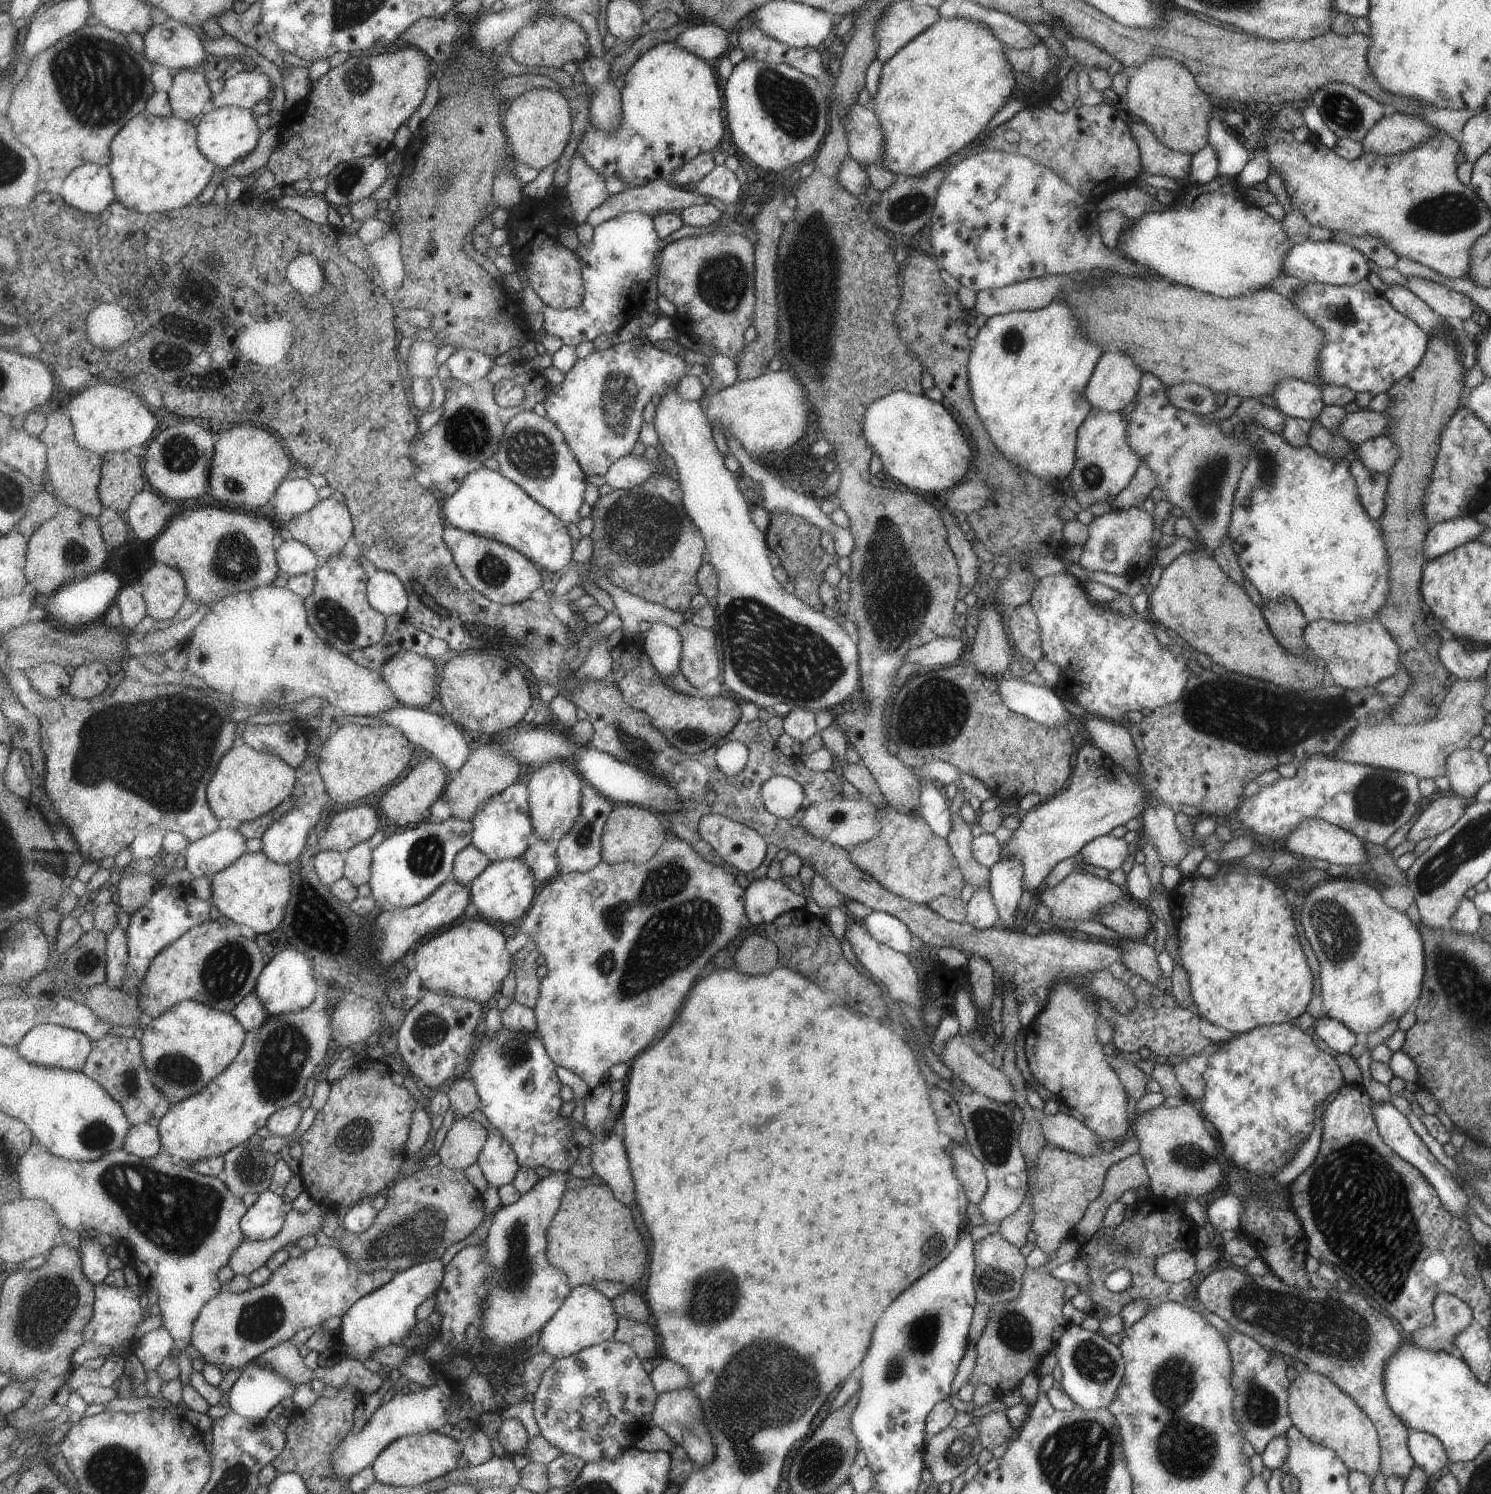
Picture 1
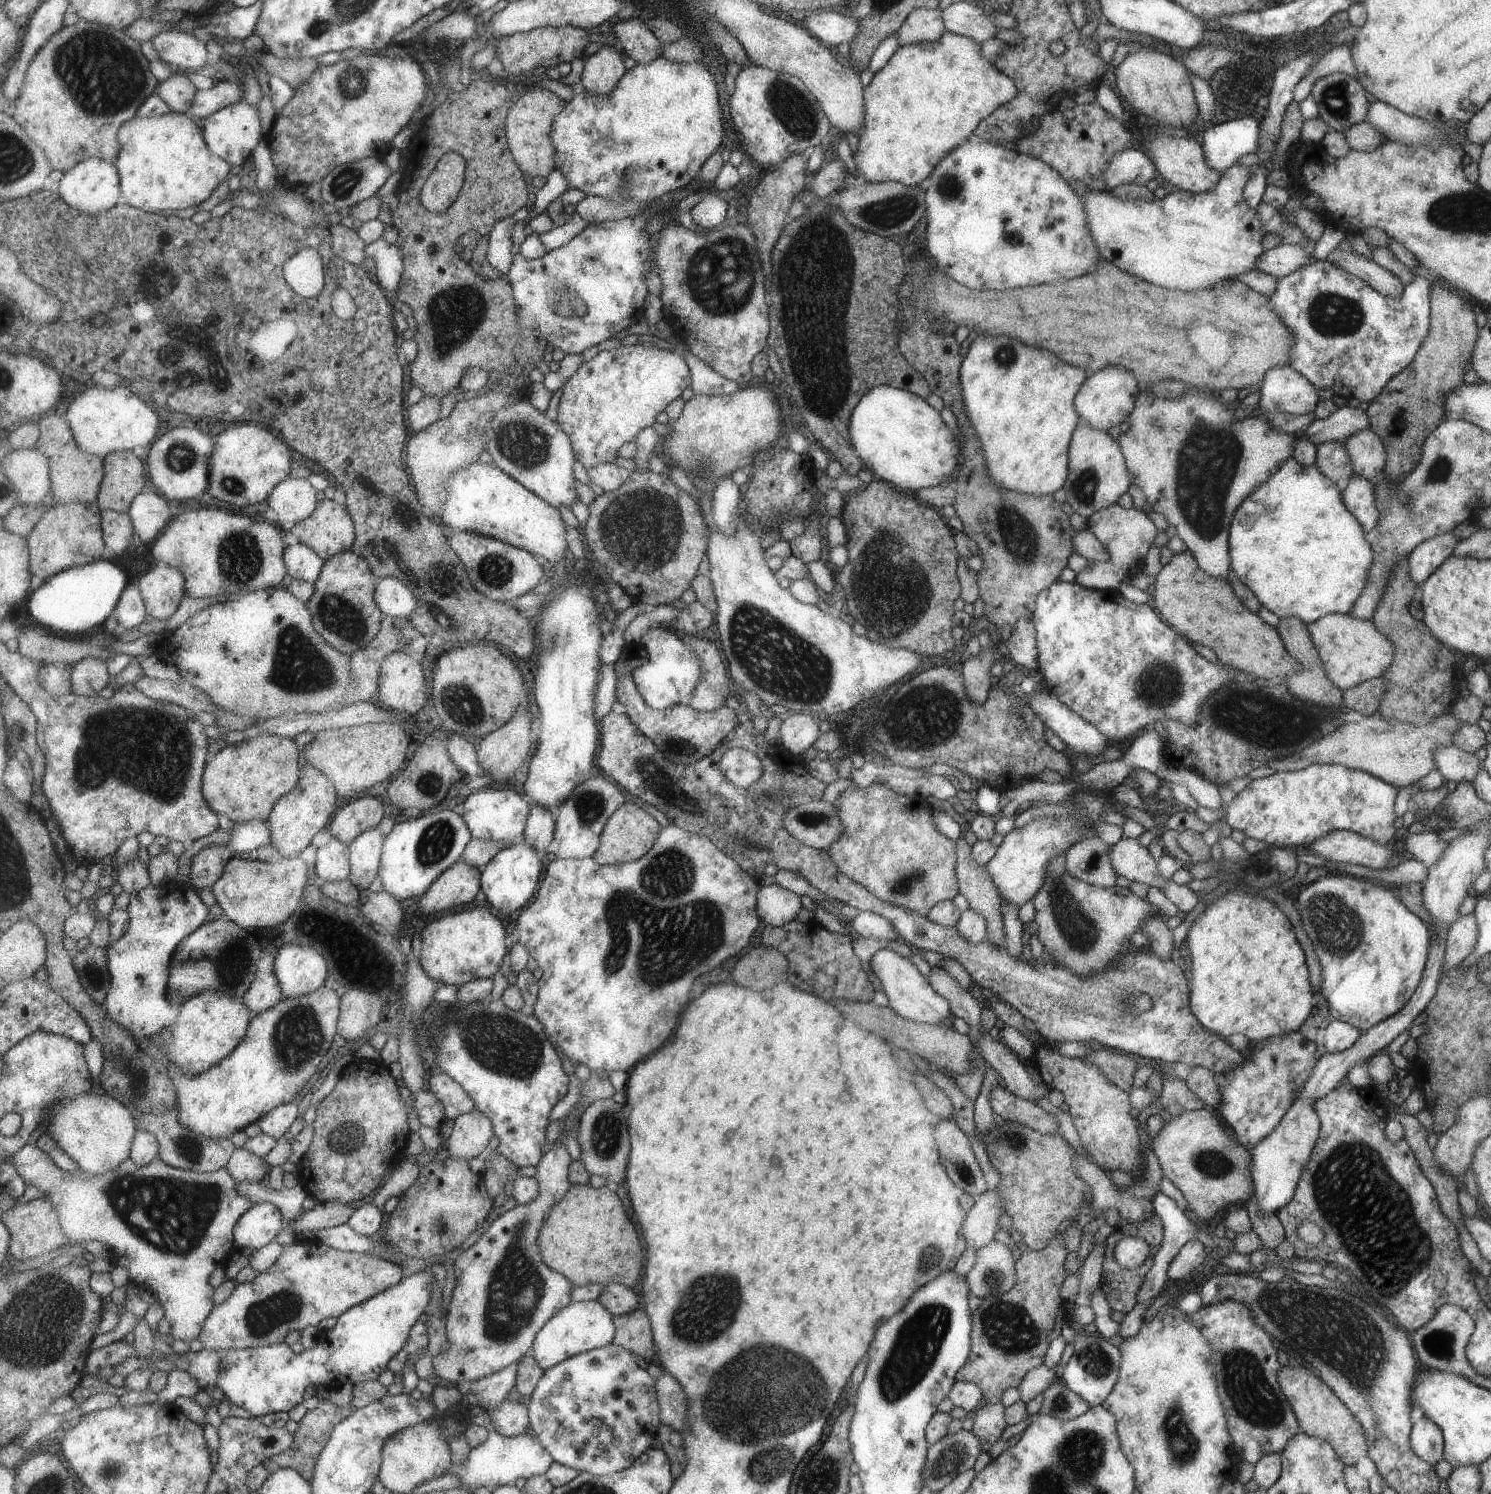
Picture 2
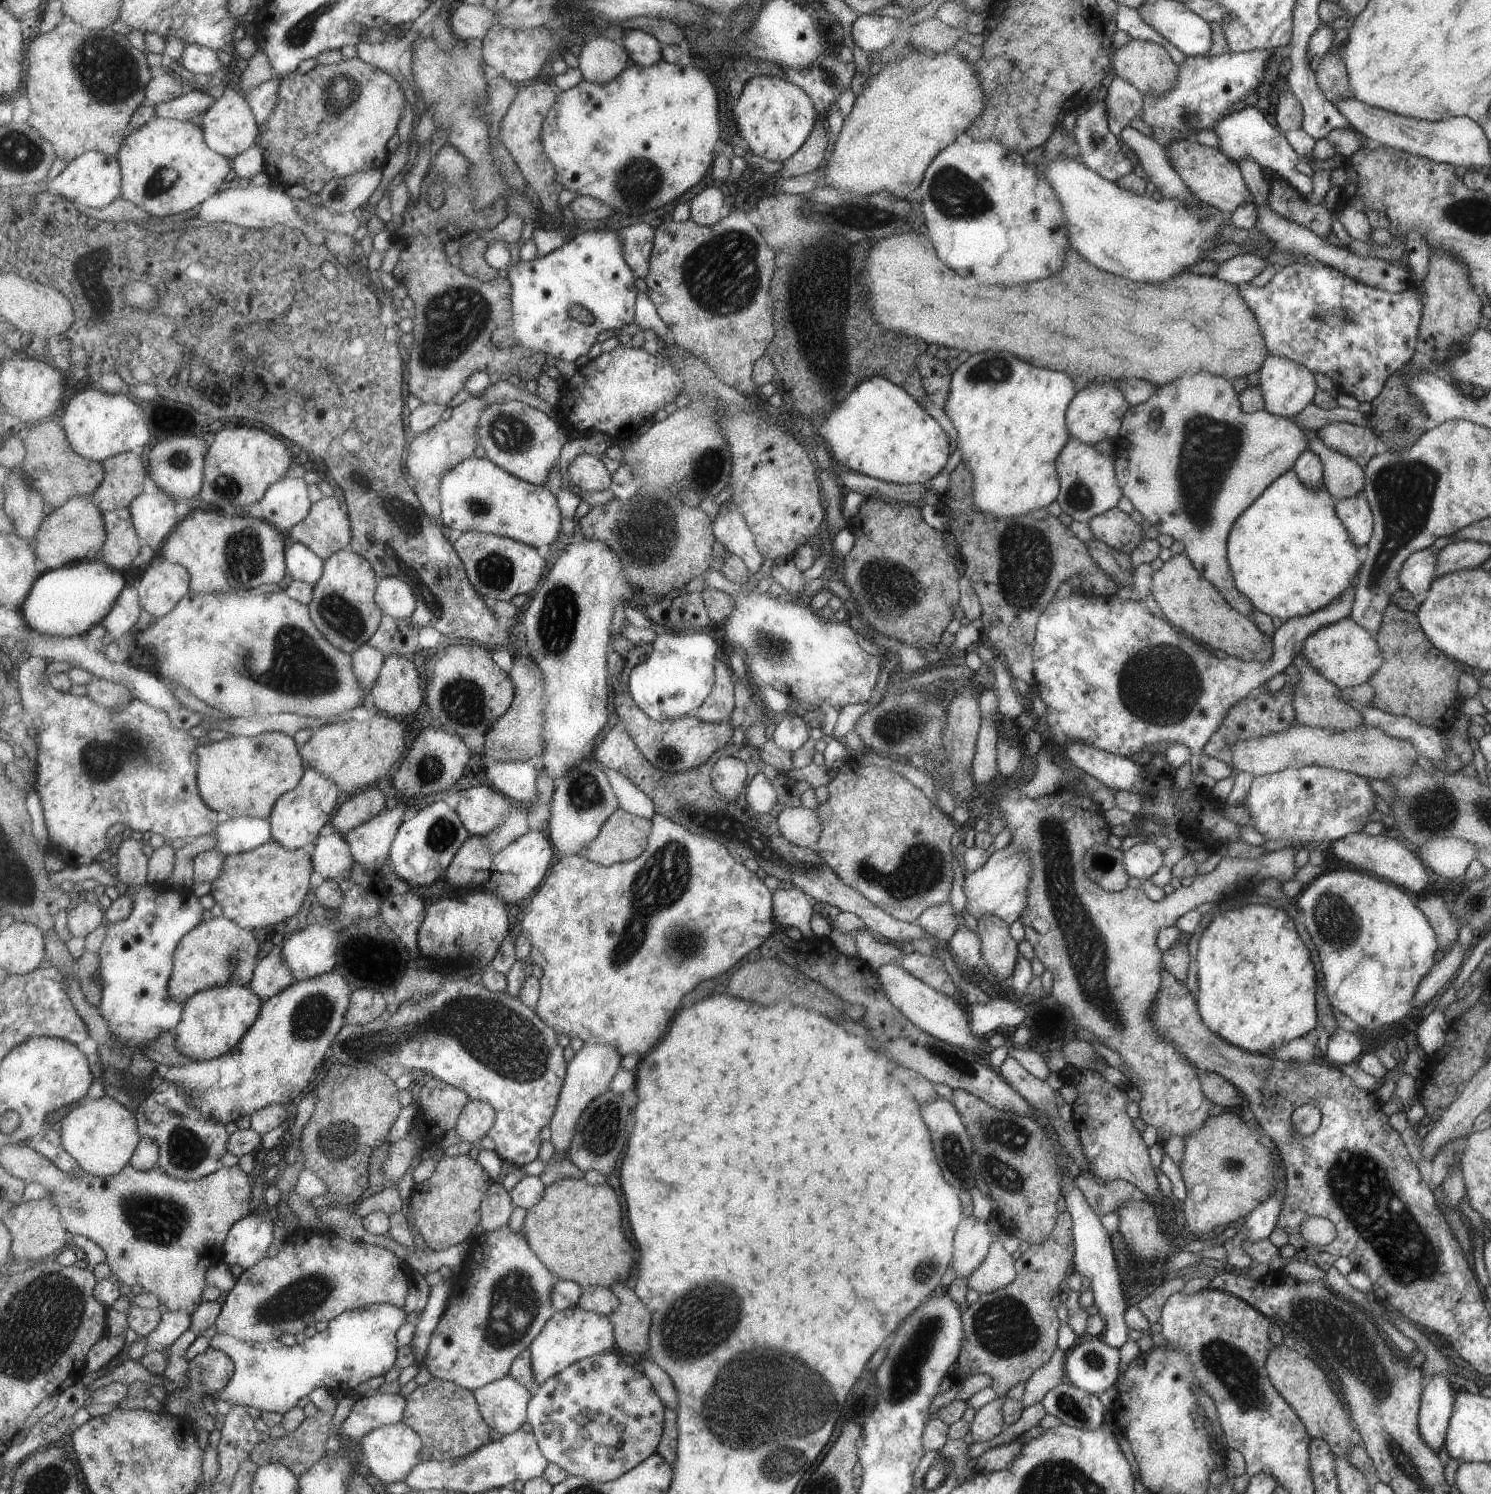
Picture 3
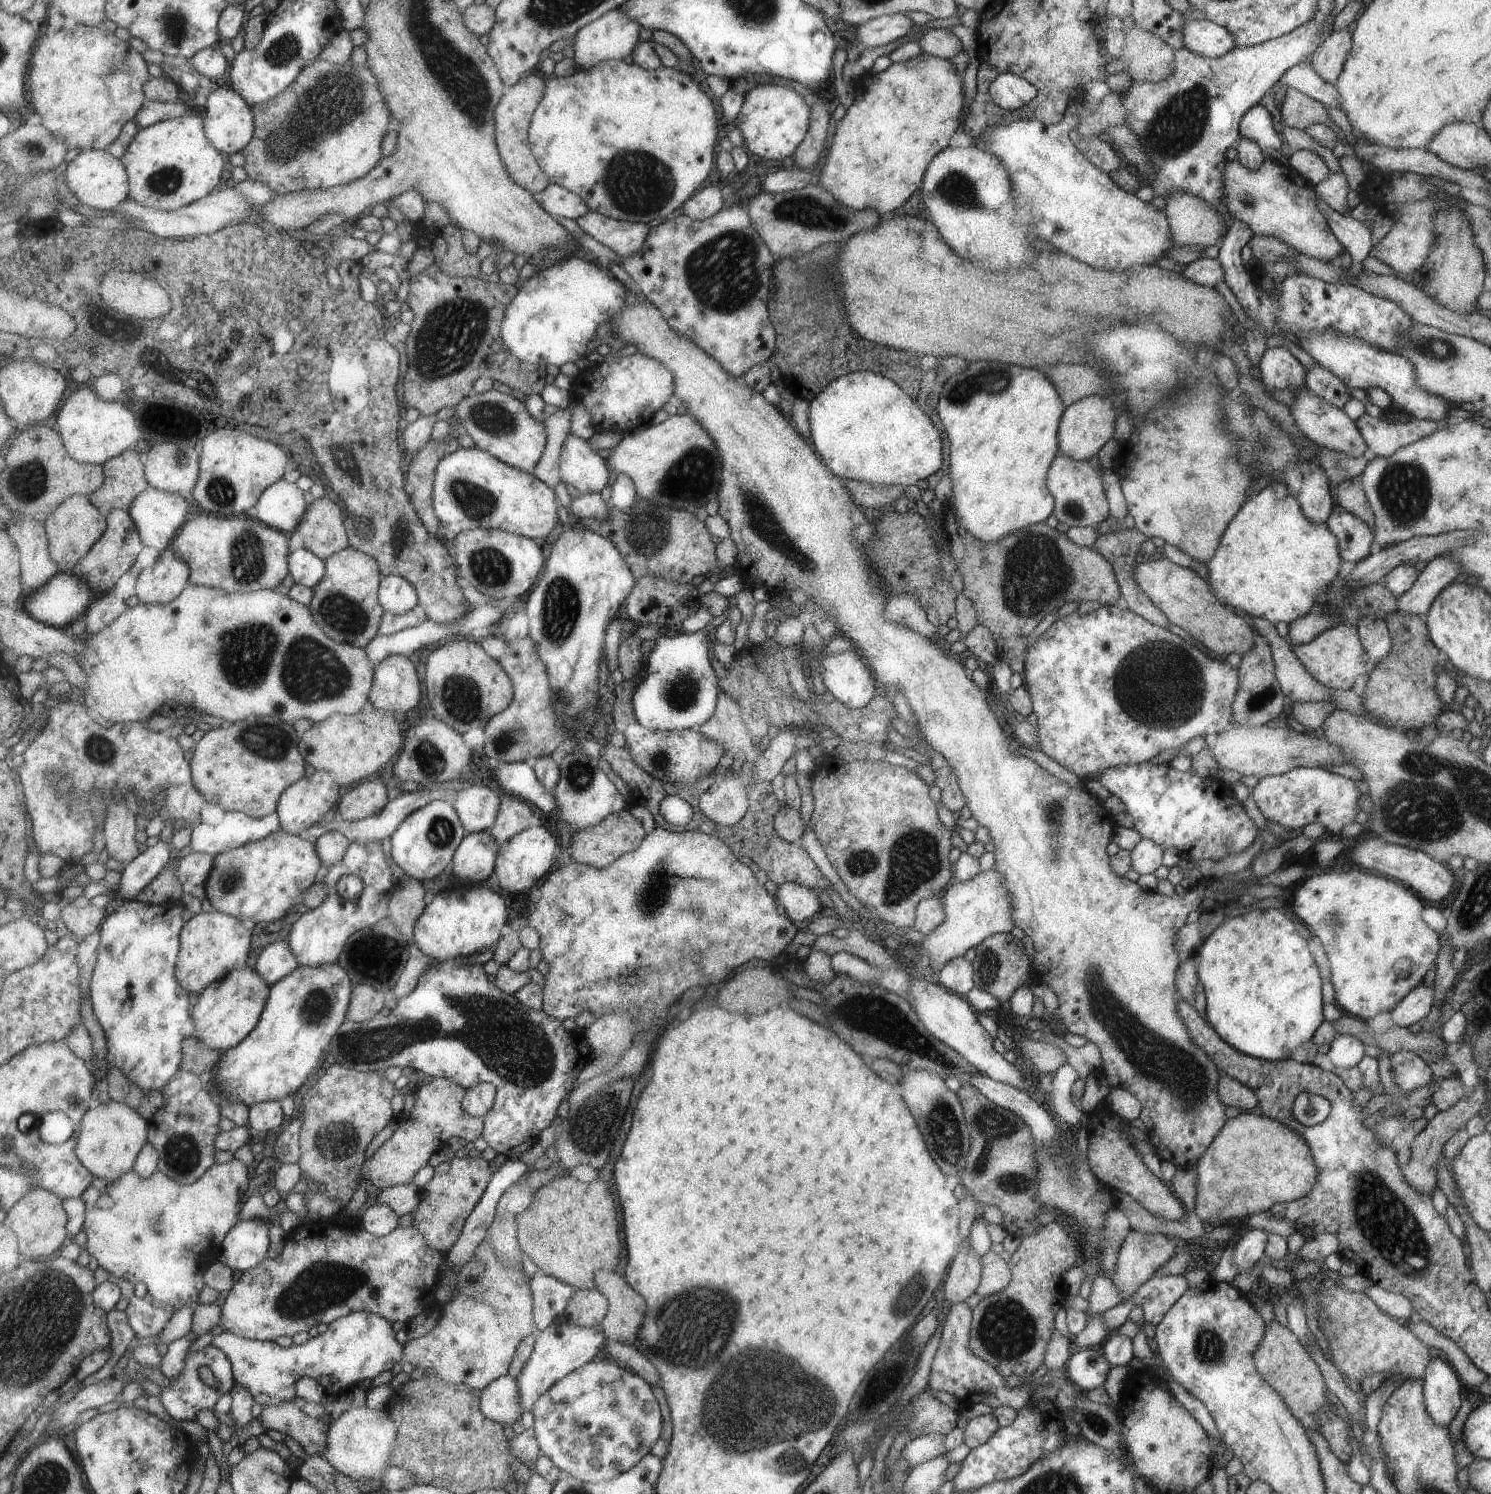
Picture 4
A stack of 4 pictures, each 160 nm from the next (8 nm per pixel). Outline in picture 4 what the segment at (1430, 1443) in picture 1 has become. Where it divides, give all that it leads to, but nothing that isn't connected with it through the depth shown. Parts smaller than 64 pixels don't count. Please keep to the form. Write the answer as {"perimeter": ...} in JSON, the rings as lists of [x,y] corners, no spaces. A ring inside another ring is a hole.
{"perimeter":[[[1432,1352],[1424,1368],[1424,1406],[1435,1422],[1441,1426],[1451,1425],[1460,1407],[1461,1380],[1437,1355],[1437,1352]]]}

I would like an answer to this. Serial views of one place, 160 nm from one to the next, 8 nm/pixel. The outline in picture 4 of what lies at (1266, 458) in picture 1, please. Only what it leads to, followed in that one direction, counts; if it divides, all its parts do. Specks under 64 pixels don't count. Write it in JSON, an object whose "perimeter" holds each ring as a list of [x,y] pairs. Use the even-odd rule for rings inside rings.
{"perimeter":[[[1275,483],[1268,484],[1262,488],[1257,494],[1249,496],[1245,504],[1237,512],[1236,516],[1228,522],[1227,528],[1224,530],[1223,536],[1220,538],[1220,544],[1217,545],[1216,552],[1205,563],[1209,573],[1209,586],[1213,590],[1216,598],[1220,600],[1225,606],[1229,606],[1233,611],[1241,615],[1247,615],[1251,618],[1259,617],[1268,620],[1272,625],[1276,622],[1285,622],[1289,624],[1297,617],[1308,613],[1315,605],[1316,598],[1326,592],[1328,586],[1331,585],[1332,580],[1335,578],[1335,574],[1339,573],[1340,566],[1343,564],[1343,560],[1339,553],[1339,542],[1336,540],[1336,535],[1328,529],[1325,523],[1315,524],[1309,522],[1309,519],[1304,517],[1303,511],[1300,509],[1300,503],[1296,500],[1296,493],[1288,495],[1284,494],[1281,497],[1281,491],[1277,490],[1278,486]]]}

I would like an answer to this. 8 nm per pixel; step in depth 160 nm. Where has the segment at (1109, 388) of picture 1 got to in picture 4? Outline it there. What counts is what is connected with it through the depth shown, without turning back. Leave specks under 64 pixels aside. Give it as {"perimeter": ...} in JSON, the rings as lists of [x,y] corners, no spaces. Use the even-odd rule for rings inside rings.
{"perimeter":[[[1088,395],[1068,404],[1057,429],[1059,452],[1076,461],[1087,461],[1108,439],[1113,438],[1116,415],[1111,398],[1105,396]]]}

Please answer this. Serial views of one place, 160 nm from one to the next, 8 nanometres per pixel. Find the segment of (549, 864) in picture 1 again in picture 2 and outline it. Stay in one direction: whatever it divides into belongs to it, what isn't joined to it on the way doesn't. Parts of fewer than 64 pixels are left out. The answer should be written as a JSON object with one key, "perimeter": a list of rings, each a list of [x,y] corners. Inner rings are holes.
{"perimeter":[[[557,811],[550,812],[531,812],[525,826],[524,842],[533,846],[539,851],[541,856],[551,851],[551,845],[555,841],[555,828],[557,822]]]}

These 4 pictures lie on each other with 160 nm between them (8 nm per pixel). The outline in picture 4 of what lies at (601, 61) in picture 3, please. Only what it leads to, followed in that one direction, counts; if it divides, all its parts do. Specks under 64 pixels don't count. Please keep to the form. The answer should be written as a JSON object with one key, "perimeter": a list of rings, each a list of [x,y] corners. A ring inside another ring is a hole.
{"perimeter":[[[622,7],[613,9],[604,14],[600,19],[590,22],[576,34],[574,48],[574,60],[578,68],[588,69],[599,64],[601,61],[615,59],[625,60],[629,54],[632,54],[634,48],[639,42],[639,32],[641,32],[641,23],[634,21]]]}

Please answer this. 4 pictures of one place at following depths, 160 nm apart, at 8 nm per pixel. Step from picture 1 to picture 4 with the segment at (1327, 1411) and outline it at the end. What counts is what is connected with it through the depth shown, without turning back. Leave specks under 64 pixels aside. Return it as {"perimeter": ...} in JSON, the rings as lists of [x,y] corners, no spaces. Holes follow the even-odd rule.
{"perimeter":[[[1274,1320],[1265,1327],[1264,1337],[1256,1346],[1252,1357],[1258,1374],[1273,1387],[1274,1391],[1277,1391],[1277,1394],[1280,1394],[1285,1406],[1289,1407],[1300,1423],[1307,1430],[1319,1432],[1318,1424],[1315,1424],[1315,1414],[1319,1414],[1323,1404],[1327,1404],[1326,1384],[1323,1384],[1324,1378],[1321,1378],[1315,1360],[1311,1360],[1312,1355],[1303,1350],[1297,1338]]]}

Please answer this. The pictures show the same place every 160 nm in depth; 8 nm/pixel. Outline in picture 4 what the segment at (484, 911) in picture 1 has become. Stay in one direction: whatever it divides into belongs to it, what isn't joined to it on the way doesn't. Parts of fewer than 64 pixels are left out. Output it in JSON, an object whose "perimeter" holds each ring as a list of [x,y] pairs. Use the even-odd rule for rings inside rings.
{"perimeter":[[[545,826],[529,827],[501,846],[495,872],[496,876],[499,876],[498,884],[501,888],[515,894],[529,892],[533,886],[539,886],[559,865],[559,854],[559,842]]]}

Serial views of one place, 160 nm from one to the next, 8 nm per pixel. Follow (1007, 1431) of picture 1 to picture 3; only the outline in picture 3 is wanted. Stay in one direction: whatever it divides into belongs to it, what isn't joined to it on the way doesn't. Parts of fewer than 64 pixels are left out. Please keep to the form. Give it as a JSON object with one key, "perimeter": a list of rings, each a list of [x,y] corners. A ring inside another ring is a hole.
{"perimeter":[[[1001,1395],[975,1411],[969,1423],[973,1443],[987,1441],[1003,1430],[1002,1404],[1006,1397]]]}

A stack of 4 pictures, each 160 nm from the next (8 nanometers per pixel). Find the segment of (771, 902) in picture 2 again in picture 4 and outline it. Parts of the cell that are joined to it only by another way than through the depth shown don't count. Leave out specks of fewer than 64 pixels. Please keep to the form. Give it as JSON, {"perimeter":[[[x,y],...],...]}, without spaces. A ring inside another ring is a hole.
{"perimeter":[[[784,882],[778,885],[774,895],[778,904],[783,906],[787,918],[795,925],[800,925],[813,918],[821,906],[817,895],[809,887],[794,882]]]}

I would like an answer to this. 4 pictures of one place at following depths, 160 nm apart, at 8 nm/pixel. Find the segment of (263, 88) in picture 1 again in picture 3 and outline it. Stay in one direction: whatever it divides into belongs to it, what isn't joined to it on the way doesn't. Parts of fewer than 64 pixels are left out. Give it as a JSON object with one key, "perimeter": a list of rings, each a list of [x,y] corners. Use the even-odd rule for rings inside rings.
{"perimeter":[[[191,90],[190,93],[184,94],[182,97],[159,103],[156,106],[156,116],[190,121],[197,114],[206,113],[215,101],[215,98],[209,96],[207,91]]]}

